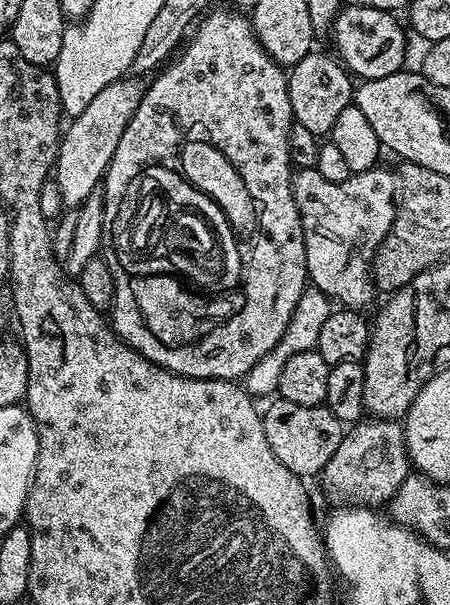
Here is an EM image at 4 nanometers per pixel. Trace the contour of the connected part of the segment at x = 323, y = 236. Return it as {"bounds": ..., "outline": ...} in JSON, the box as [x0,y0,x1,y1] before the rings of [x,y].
{"bounds":[292,164,399,312],"outline":[[[378,164],[372,170],[367,172],[359,172],[358,174],[350,174],[347,180],[342,182],[332,182],[331,180],[323,180],[323,176],[319,176],[316,168],[312,170],[297,170],[292,175],[293,196],[295,204],[298,206],[299,216],[302,222],[303,240],[305,241],[305,272],[308,281],[312,283],[316,289],[321,290],[330,298],[334,303],[340,304],[342,307],[358,312],[364,311],[364,306],[369,306],[373,302],[373,294],[375,295],[375,286],[371,281],[371,263],[376,255],[377,247],[381,245],[381,241],[389,235],[393,227],[393,221],[397,218],[398,203],[395,199],[399,194],[399,182],[389,170],[384,170],[384,165]]]}

